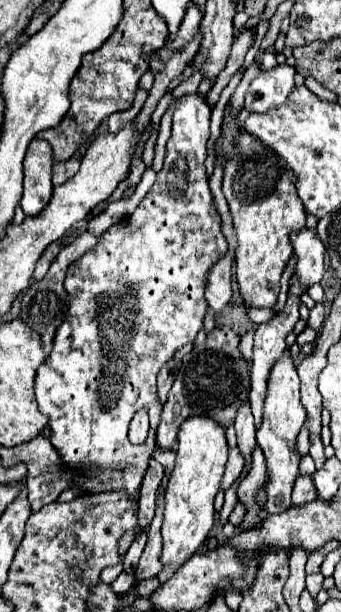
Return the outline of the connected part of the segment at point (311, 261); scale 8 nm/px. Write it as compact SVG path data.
M306 228L300 234L292 234L292 248L296 258L292 276L308 290L308 286L320 282L324 276L324 244L316 236L316 230Z

